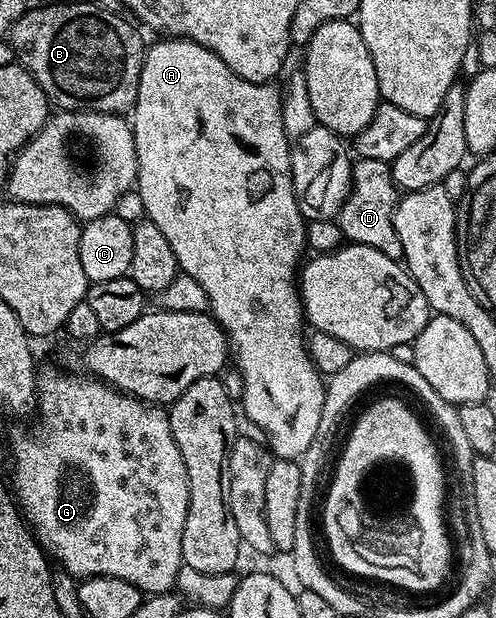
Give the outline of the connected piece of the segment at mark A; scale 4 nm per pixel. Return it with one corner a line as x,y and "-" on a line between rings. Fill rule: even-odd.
182,37
160,39
163,39
160,43
155,43
152,47
150,44
146,48
141,65
141,77
137,85
137,101
129,119
137,157
135,187
143,202
143,214
153,221
153,225
157,225
157,229
161,229
165,241
169,241
169,246
179,262
180,272
193,277
193,281
197,281
197,285
205,289
210,314
227,334
233,367
235,363
240,377
243,378
242,414
244,411
248,421
256,423
267,434
265,443
275,459
298,460
299,456
305,453
305,449
309,449
313,437
317,437
321,425
321,409
327,392
324,376
320,375
307,352
307,340
305,330
303,331
305,316
300,289
297,286
297,272
301,267
299,258
307,247
307,223
297,205
291,180
291,143
281,125
283,97
280,88
275,88
274,82
254,83
237,77
237,73
233,73
233,69
229,69
229,65
225,65
225,61
217,57
217,53
213,53
208,47
197,45
192,39

